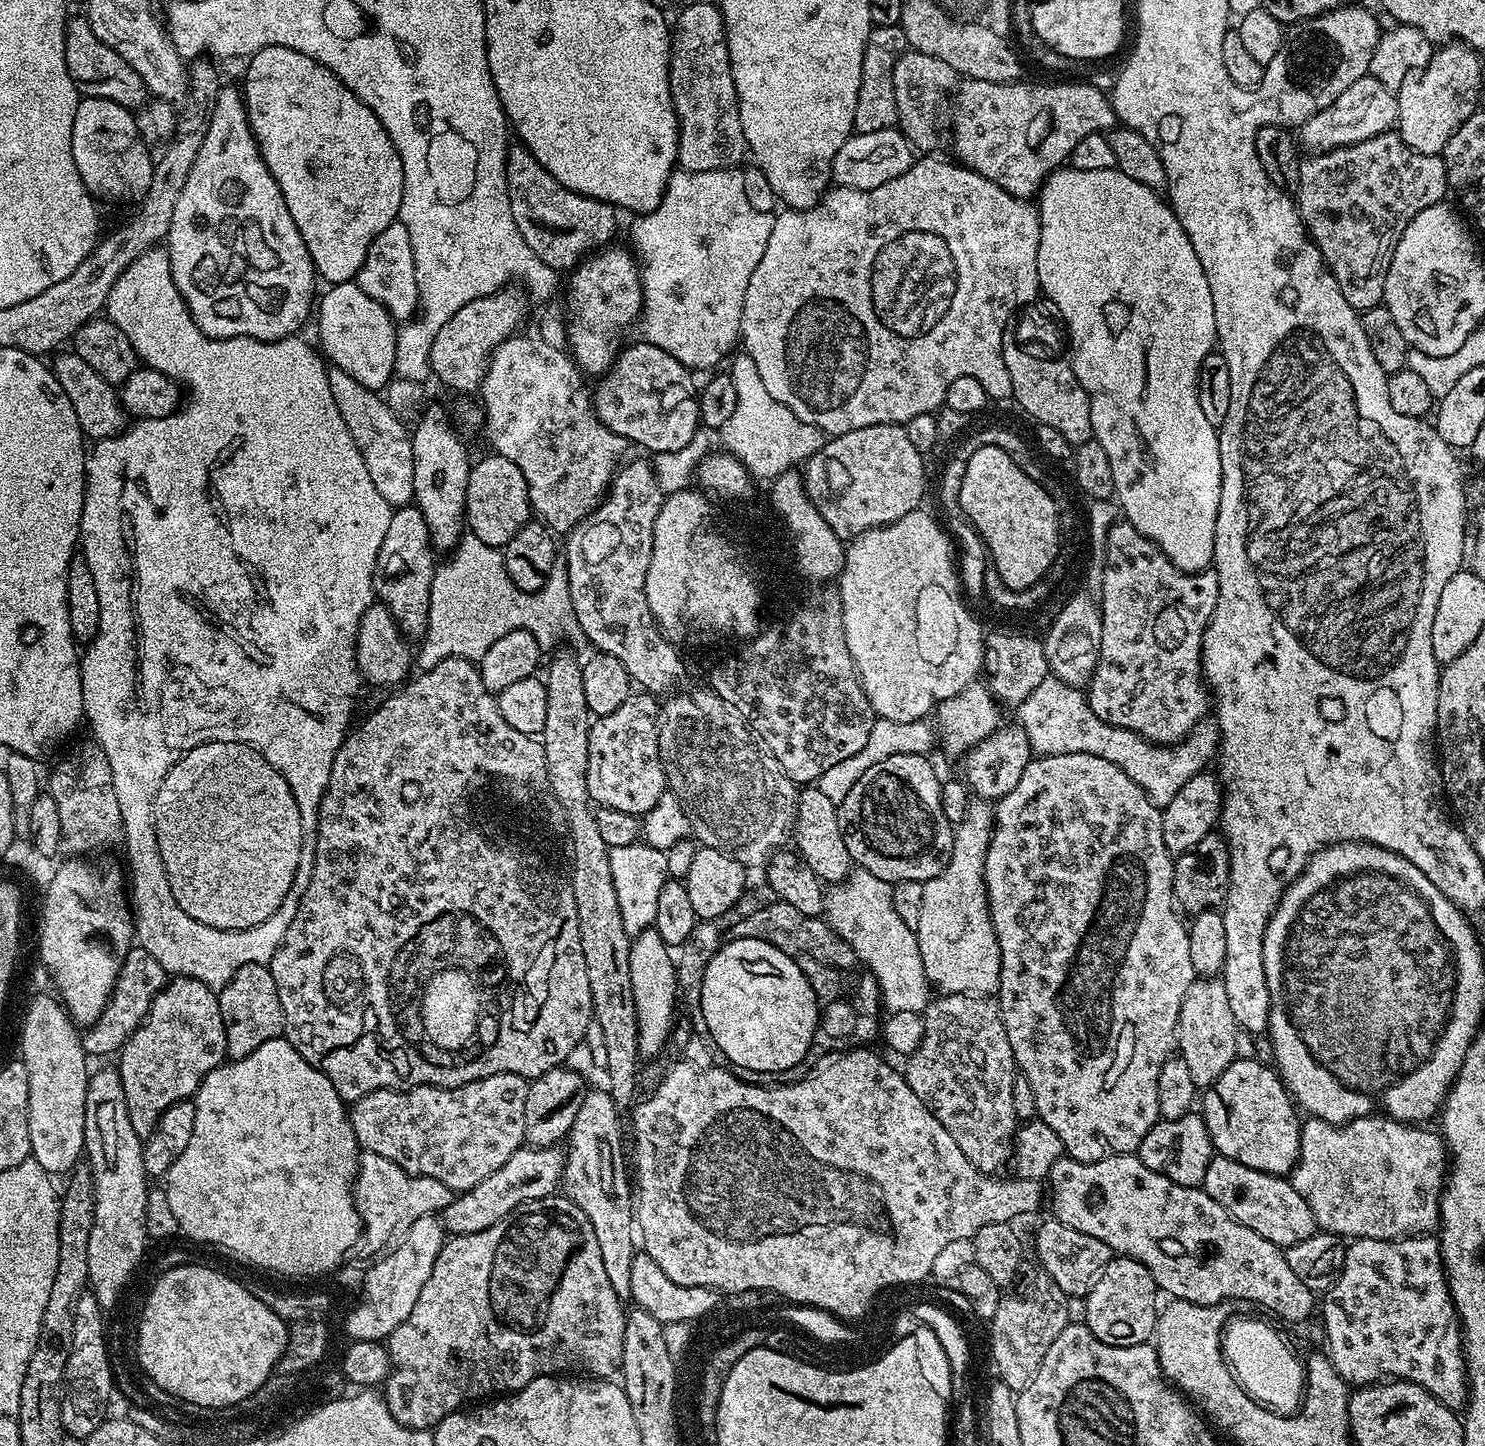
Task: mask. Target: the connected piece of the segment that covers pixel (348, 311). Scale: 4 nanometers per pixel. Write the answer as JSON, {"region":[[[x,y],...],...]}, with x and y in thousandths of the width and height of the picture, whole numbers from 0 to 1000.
{"region":[[[239,195],[233,196],[224,196],[220,200],[222,202],[218,205],[215,205],[214,216],[215,213],[215,238],[220,243],[224,246],[223,251],[229,254],[230,256],[237,259],[241,265],[246,268],[256,270],[256,268],[261,264],[261,261],[265,259],[265,249],[266,248],[267,239],[261,237],[259,241],[255,241],[253,235],[263,236],[265,230],[259,227],[259,224],[256,221],[251,221],[253,218],[257,218],[257,214],[256,211],[251,210],[250,206],[242,200]]]}

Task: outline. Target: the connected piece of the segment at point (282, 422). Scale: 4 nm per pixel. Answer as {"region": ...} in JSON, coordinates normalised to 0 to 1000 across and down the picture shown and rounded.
{"region":[[[108,170],[96,176],[81,189],[79,195],[77,195],[73,204],[71,219],[88,234],[92,247],[99,254],[124,266],[126,273],[127,271],[129,275],[127,277],[126,275],[125,279],[118,286],[103,290],[92,290],[90,296],[88,294],[81,301],[64,305],[63,310],[65,311],[59,313],[53,378],[60,390],[63,405],[66,407],[66,438],[59,446],[59,452],[56,452],[54,458],[57,494],[59,500],[62,500],[64,514],[67,515],[74,524],[77,546],[79,549],[79,560],[82,560],[82,586],[86,589],[86,602],[88,604],[88,625],[90,629],[91,649],[94,655],[97,656],[98,660],[101,660],[101,663],[106,665],[106,668],[109,668],[111,674],[131,676],[139,683],[147,685],[154,681],[155,676],[158,676],[158,674],[163,671],[163,668],[182,667],[190,649],[193,649],[193,643],[195,643],[195,638],[198,638],[203,618],[210,609],[213,588],[210,585],[205,585],[203,588],[198,610],[190,627],[187,627],[187,629],[185,629],[185,632],[182,632],[179,638],[174,638],[174,640],[168,640],[166,643],[147,643],[144,640],[139,640],[128,635],[128,632],[125,632],[125,629],[120,627],[114,615],[114,610],[109,599],[109,591],[106,588],[106,577],[104,574],[104,552],[106,549],[106,544],[109,544],[113,533],[125,520],[145,512],[167,515],[176,521],[179,527],[182,527],[182,530],[185,530],[185,533],[187,533],[187,535],[193,538],[198,549],[198,555],[201,555],[205,579],[212,579],[215,571],[217,552],[222,541],[222,533],[225,530],[226,519],[230,516],[238,500],[237,483],[242,480],[242,473],[244,474],[242,463],[240,461],[240,442],[244,427],[252,416],[253,387],[257,372],[260,372],[265,351],[255,342],[246,324],[244,314],[226,281],[222,271],[220,252],[218,252],[209,239],[199,235],[202,234],[172,235],[164,232],[152,235],[143,234],[131,223],[126,209],[123,206],[120,198],[117,198],[112,174]]]}

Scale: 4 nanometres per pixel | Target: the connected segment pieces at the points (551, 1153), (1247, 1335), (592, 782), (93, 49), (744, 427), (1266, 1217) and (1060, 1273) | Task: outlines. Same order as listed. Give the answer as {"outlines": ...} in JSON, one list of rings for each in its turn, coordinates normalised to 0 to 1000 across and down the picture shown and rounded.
{"outlines":[[[[351,793],[348,797],[343,798],[343,801],[330,815],[322,817],[316,823],[305,826],[303,834],[300,834],[298,839],[298,846],[304,855],[313,855],[314,853],[322,853],[322,851],[327,851],[333,848],[338,842],[341,842],[350,833],[354,833],[358,830],[364,830],[372,826],[378,821],[380,815],[380,801],[380,797],[376,793],[359,794],[358,793]]],[[[834,910],[828,912],[827,915],[824,916],[824,923],[822,925],[823,939],[826,942],[828,950],[831,950],[831,956],[834,956],[834,960],[840,960],[843,964],[855,970],[855,972],[860,974],[863,978],[869,978],[871,972],[875,972],[881,967],[882,961],[881,961],[881,950],[884,950],[884,949],[877,947],[878,942],[884,933],[881,930],[873,929],[871,925],[861,921],[858,916],[853,916],[853,914],[848,913],[846,910]]],[[[439,480],[424,481],[411,494],[403,496],[397,505],[396,546],[405,559],[419,560],[429,566],[448,549],[450,537],[442,517],[443,484]]],[[[56,10],[51,11],[49,14],[48,12],[44,16],[43,39],[51,62],[57,66],[71,68],[74,71],[79,71],[79,73],[87,76],[94,76],[100,71],[101,64],[96,54],[93,54],[88,43],[85,43],[85,40],[79,37],[79,35],[74,35],[71,29],[67,28]]],[[[498,245],[493,252],[492,259],[497,277],[494,281],[494,287],[486,297],[487,309],[504,324],[504,329],[512,329],[515,333],[519,333],[526,327],[543,320],[551,311],[554,311],[556,304],[556,299],[540,292],[531,282],[527,281],[527,278],[519,275],[519,270],[513,264],[513,259],[510,259],[508,248]]],[[[819,798],[815,806],[812,806],[809,821],[830,844],[844,851],[844,853],[850,853],[850,856],[858,859],[863,864],[867,864],[874,859],[879,859],[879,856],[888,851],[885,840],[882,834],[879,834],[879,828],[871,823],[869,815],[856,813],[850,809],[842,809],[842,806],[836,806],[836,804],[831,804]]],[[[705,843],[701,845],[700,850],[698,852],[696,866],[702,882],[711,888],[717,896],[732,897],[743,876],[750,870],[747,862],[745,862],[745,859],[739,859],[739,856],[734,856],[734,853],[729,853],[729,851],[723,851],[723,848],[718,848],[714,844]]]]}

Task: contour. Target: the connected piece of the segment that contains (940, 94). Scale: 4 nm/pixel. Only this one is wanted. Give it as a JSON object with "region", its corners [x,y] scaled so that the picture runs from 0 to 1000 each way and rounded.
{"region":[[[609,35],[603,40],[601,48],[602,71],[605,80],[605,91],[620,107],[628,107],[633,100],[633,93],[637,91],[637,75],[636,68],[644,60],[645,52],[636,42],[615,35]]]}

